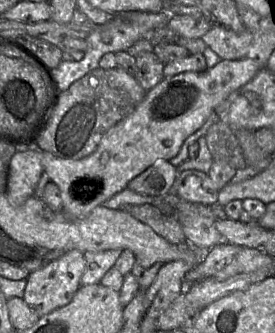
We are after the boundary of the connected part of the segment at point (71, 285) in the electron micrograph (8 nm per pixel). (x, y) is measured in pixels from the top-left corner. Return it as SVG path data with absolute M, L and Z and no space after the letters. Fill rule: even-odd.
M76 249L70 250L46 266L29 274L26 279L23 299L40 317L45 316L71 302L81 286L84 270L84 253Z

